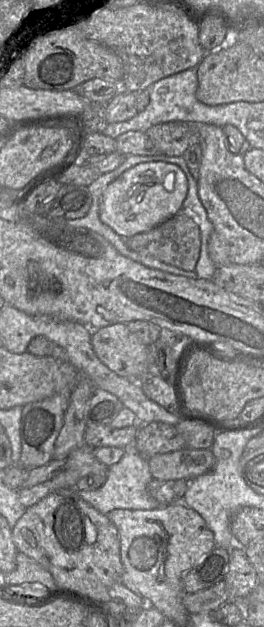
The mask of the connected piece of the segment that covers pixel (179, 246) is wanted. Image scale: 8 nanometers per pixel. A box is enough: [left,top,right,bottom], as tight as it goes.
[126,210,201,271]

